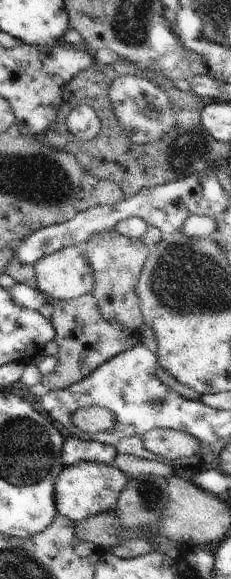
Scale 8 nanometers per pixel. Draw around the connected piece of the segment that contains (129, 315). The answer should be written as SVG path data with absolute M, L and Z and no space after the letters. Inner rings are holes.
M116 230L91 235L83 245L90 265L94 270L92 295L98 304L101 316L110 322L118 322L132 331L140 332L145 323L139 306L137 285L151 249L140 239L120 235Z

